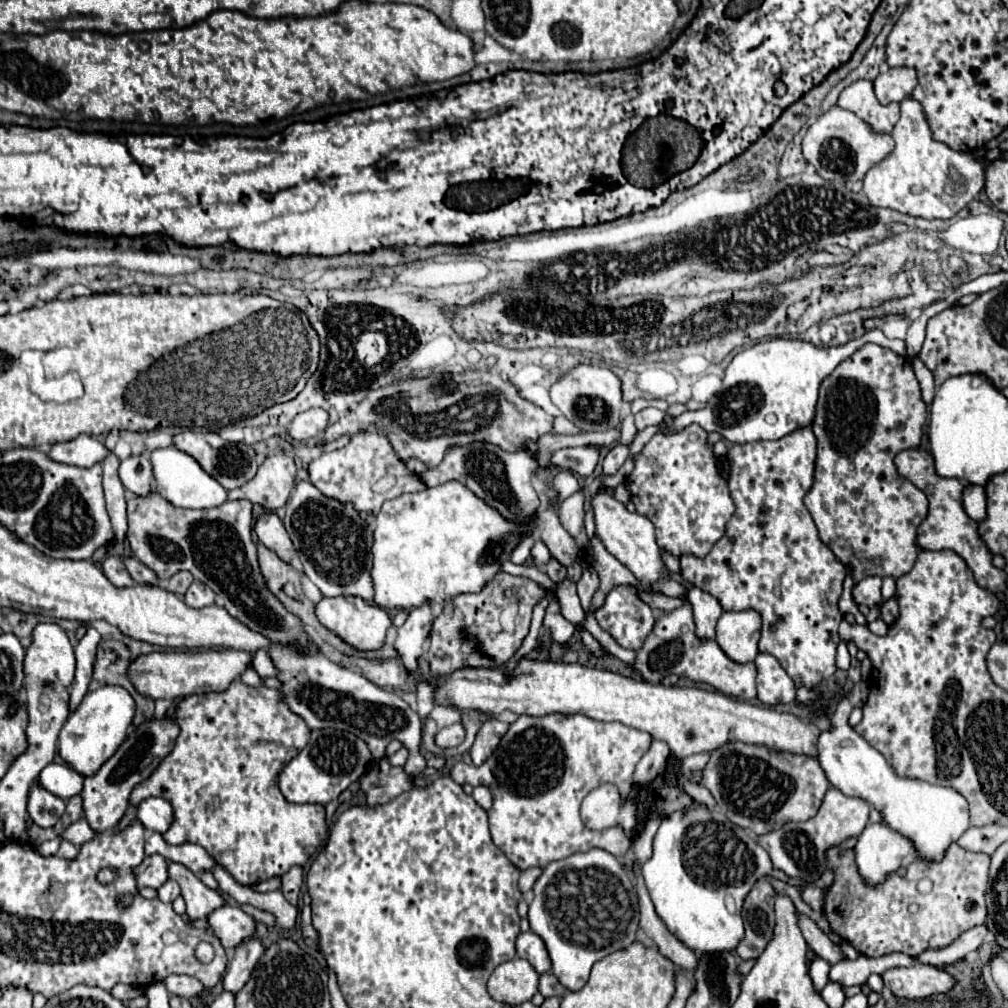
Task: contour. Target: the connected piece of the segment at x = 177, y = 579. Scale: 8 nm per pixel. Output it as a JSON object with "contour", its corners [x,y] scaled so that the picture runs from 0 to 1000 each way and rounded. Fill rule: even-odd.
{"contour":[[[176,566],[176,570],[172,570],[168,576],[166,576],[166,584],[176,588],[178,592],[182,592],[188,584],[188,580],[191,578],[191,570],[188,570],[188,566]]]}

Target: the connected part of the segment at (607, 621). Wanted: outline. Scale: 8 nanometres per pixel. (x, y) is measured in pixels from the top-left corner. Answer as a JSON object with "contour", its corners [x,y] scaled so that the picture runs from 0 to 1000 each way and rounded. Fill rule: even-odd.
{"contour":[[[628,580],[608,582],[600,598],[590,606],[590,614],[618,644],[636,644],[636,638],[648,626],[650,608],[642,606],[642,598],[634,594]]]}

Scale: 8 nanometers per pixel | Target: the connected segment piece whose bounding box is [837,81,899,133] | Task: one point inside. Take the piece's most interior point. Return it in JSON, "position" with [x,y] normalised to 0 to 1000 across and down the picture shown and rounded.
{"position":[851,96]}

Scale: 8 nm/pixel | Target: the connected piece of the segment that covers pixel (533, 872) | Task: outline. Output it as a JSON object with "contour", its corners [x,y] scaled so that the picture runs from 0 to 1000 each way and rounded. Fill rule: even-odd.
{"contour":[[[527,860],[527,862],[521,862],[521,864],[517,866],[517,870],[515,870],[515,884],[517,884],[521,890],[527,886],[529,876],[531,876],[531,872],[535,870],[535,866],[537,866],[535,860]]]}

